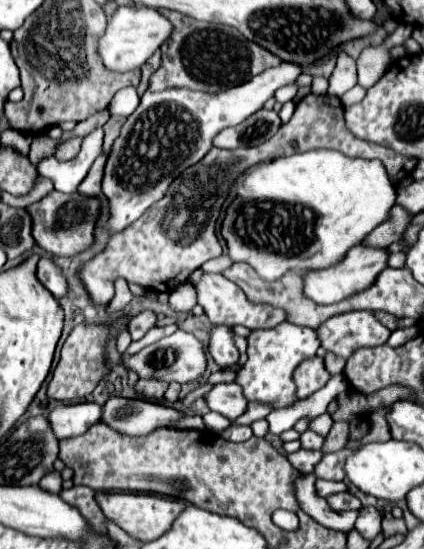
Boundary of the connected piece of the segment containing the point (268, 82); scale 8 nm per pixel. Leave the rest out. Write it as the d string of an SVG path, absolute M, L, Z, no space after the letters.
M282 62L276 68L268 68L256 74L252 80L222 90L218 94L196 92L188 88L168 88L164 92L150 92L140 100L140 106L128 116L126 124L116 138L106 162L102 192L110 202L108 230L120 232L138 220L172 184L172 180L206 156L212 148L216 132L244 122L258 112L274 92L286 84L296 82L302 68L292 62Z

